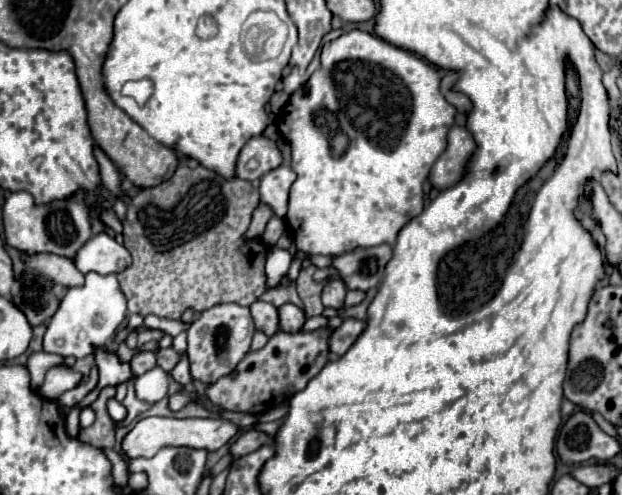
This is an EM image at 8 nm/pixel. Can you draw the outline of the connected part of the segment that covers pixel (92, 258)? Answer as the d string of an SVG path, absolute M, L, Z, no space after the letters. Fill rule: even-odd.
M106 232L90 238L90 242L86 242L86 246L82 246L82 250L76 254L76 266L82 274L120 274L130 266L130 262L130 252Z

